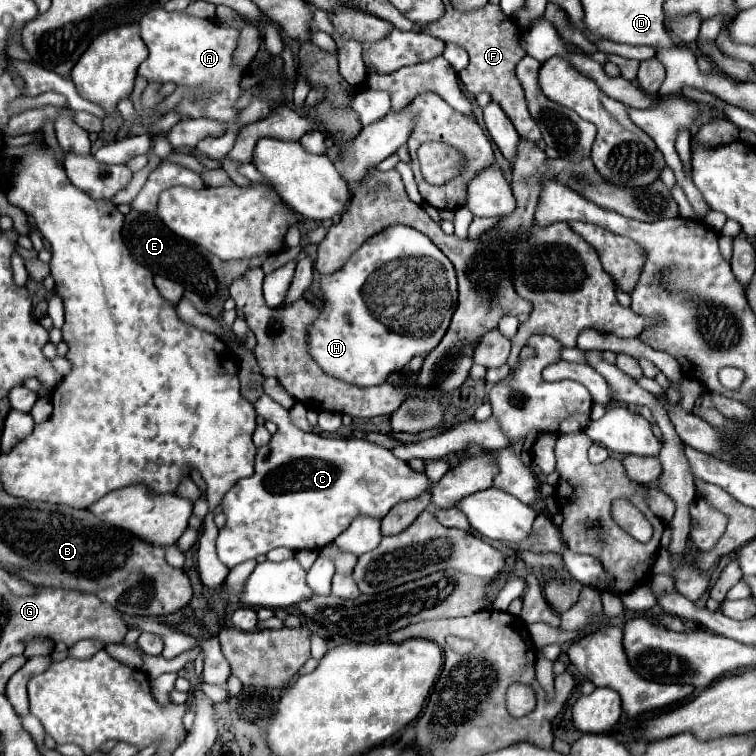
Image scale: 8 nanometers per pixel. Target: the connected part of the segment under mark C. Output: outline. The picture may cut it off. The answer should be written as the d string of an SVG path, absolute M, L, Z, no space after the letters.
M263 395L263 399L255 401L255 411L273 421L279 429L267 445L257 449L255 473L247 479L239 479L221 501L227 523L223 529L219 529L217 555L229 569L247 559L255 559L257 555L265 555L275 547L289 547L293 551L323 549L325 545L333 543L335 537L343 533L357 515L385 517L399 501L419 497L427 487L431 487L431 481L425 473L413 471L383 445L371 443L367 439L319 437L315 433L297 429L289 419L289 411L275 403L269 395Z

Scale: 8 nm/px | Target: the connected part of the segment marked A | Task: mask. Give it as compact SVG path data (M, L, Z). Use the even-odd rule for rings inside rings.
M155 9L147 13L139 25L141 25L141 39L149 49L149 57L139 67L139 75L145 75L147 81L159 81L159 83L175 81L177 85L197 87L197 91L191 97L183 99L177 107L183 119L209 117L209 119L229 123L225 135L203 139L199 141L197 149L231 151L239 131L239 125L233 123L239 115L233 103L241 95L239 81L245 75L245 69L233 65L233 51L239 41L239 31L225 29L213 21L191 17L187 13L179 13L179 11L169 13L165 9ZM199 95L209 95L209 97L199 97Z

